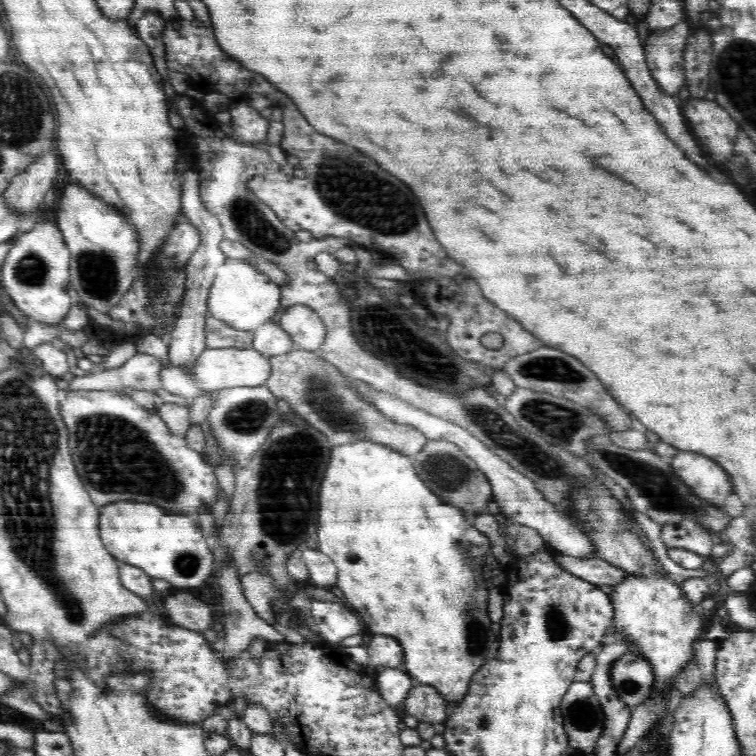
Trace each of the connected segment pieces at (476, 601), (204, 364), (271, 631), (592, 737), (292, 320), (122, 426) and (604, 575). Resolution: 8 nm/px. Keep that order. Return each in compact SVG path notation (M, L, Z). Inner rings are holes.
M358 440L354 444L342 444L342 446L333 446L331 460L326 470L326 476L320 488L320 524L318 524L318 548L322 554L330 556L334 564L338 566L338 584L337 587L344 593L347 606L352 607L366 628L374 634L386 634L392 636L400 642L404 648L404 668L406 672L416 678L420 684L430 684L434 686L444 700L448 702L460 702L468 688L474 672L484 664L484 660L490 654L490 646L496 642L496 634L492 634L492 620L488 618L488 590L486 582L482 578L482 565L488 558L486 555L491 552L489 539L482 532L474 529L470 522L465 520L463 511L457 506L443 503L443 501L433 494L433 491L418 477L410 458L400 454L387 446L376 444L369 440ZM388 608L394 608L396 614L386 614ZM410 612L430 612L436 616L408 616Z
M226 347L225 349L206 348L200 353L192 368L176 368L173 364L162 366L159 370L162 388L170 394L177 394L192 400L206 393L237 386L260 386L270 378L272 365L269 357L250 348Z
M224 563L215 574L215 581L218 582L220 598L222 599L222 616L225 630L224 655L238 655L240 651L248 650L249 644L256 638L262 638L268 641L280 641L283 638L282 633L278 632L271 624L268 624L262 617L256 614L252 605L247 602L241 588L238 571L232 563Z
M572 682L559 707L570 746L580 750L581 755L592 753L601 738L606 715L591 683Z
M292 305L277 317L279 325L292 337L295 348L319 350L327 335L323 320L313 308Z
M75 390L61 402L61 417L69 434L69 449L84 488L98 506L106 506L120 500L154 502L164 510L180 510L182 514L196 516L198 508L205 504L211 510L217 499L218 468L207 464L201 454L188 447L184 436L169 431L162 417L146 411L132 398L119 392L106 390Z
M562 552L560 561L562 566L565 566L566 571L574 573L588 582L593 582L595 585L608 584L616 586L618 582L622 582L628 576L628 571L616 567L616 565L610 565L597 556L592 558L574 558Z

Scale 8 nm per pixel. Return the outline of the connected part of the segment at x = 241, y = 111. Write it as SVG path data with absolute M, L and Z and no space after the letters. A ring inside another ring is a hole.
M245 99L239 102L232 101L228 112L232 115L230 138L246 145L266 140L270 120L262 118L258 110L254 110Z

